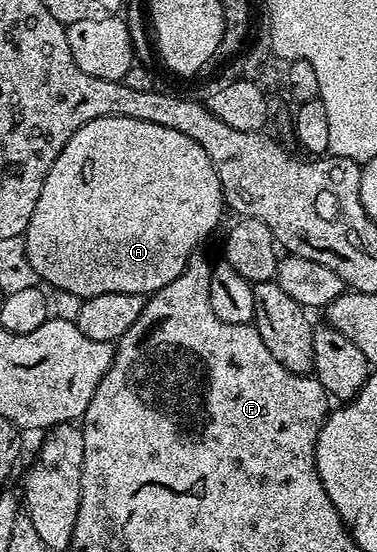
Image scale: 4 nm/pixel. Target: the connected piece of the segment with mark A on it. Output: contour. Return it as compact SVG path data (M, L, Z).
M99 117L95 121L87 121L87 125L83 125L73 134L71 141L63 145L63 153L55 157L55 165L51 165L43 181L39 201L35 201L35 213L31 213L31 221L23 236L27 245L27 261L31 261L31 269L35 269L42 284L67 289L67 293L75 293L75 297L81 300L99 297L99 293L127 293L148 297L154 291L163 289L163 285L175 281L179 273L183 273L190 257L198 254L200 247L197 246L216 229L221 211L223 212L223 200L215 165L211 165L211 157L207 157L207 153L195 141L191 141L191 137L151 121L135 121L131 117Z

